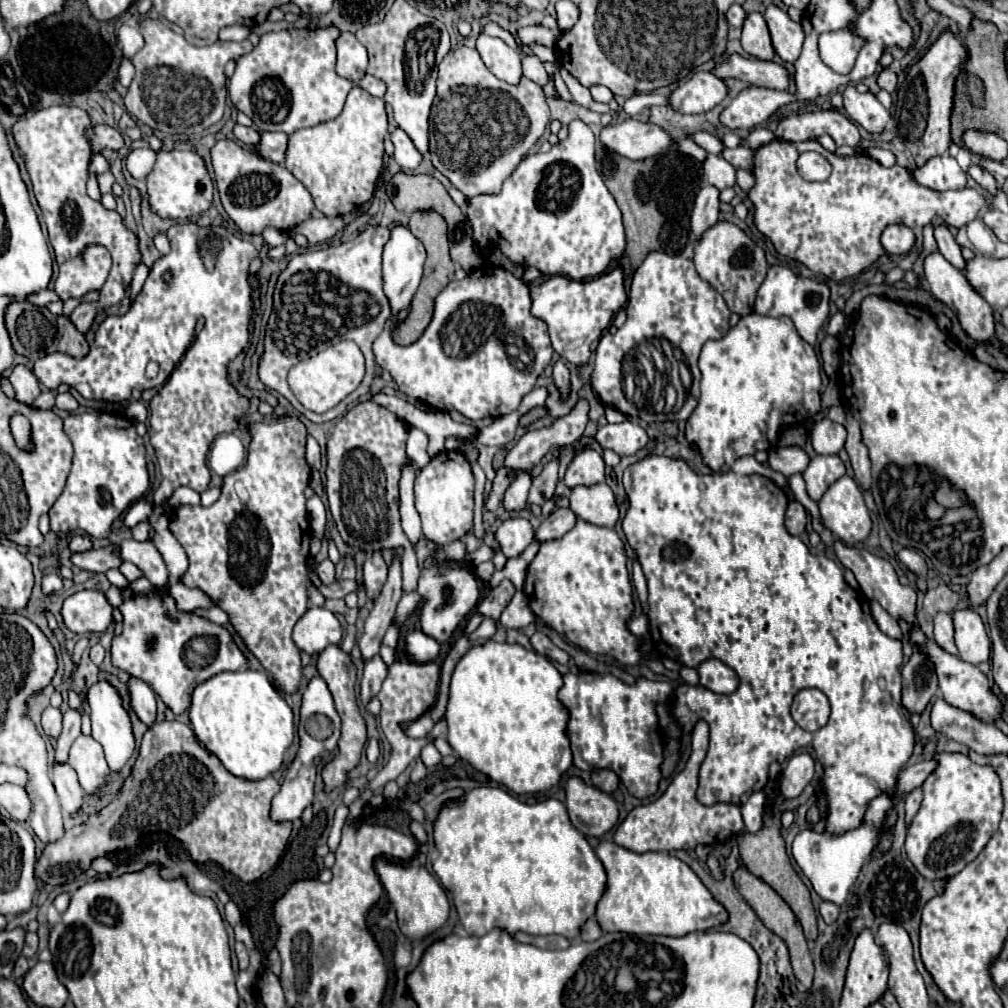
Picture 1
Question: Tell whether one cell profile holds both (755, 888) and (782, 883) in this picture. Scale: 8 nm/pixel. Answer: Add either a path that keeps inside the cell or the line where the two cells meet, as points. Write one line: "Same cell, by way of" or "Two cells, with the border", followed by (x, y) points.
Two cells, with the border (747, 871), (750, 871), (755, 877), (762, 879), (767, 885), (770, 885), (786, 903)

